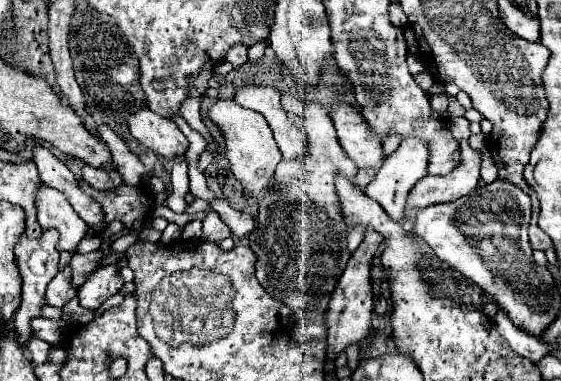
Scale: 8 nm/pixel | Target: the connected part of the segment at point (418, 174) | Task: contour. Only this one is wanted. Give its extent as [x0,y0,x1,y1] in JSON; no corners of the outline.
[364,138,428,222]

